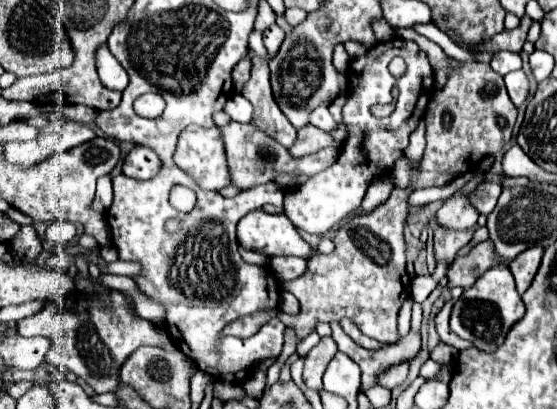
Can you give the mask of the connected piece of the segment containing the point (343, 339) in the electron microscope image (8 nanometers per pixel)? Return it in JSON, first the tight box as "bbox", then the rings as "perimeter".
{"bbox":[332,322,421,392],"perimeter":[[[332,322],[332,338],[340,352],[350,356],[362,370],[362,386],[360,392],[366,392],[370,386],[378,384],[379,374],[391,367],[403,362],[409,362],[421,349],[421,334],[410,332],[396,344],[382,346],[378,350],[366,350],[358,344],[354,344],[338,322]]]}

